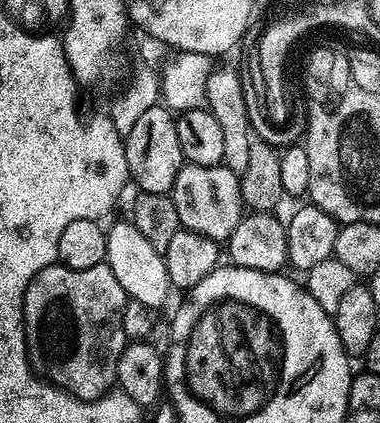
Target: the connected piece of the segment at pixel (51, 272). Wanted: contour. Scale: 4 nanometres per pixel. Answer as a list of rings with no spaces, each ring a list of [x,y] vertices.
[[[106,263],[100,265],[92,265],[92,269],[72,269],[71,267],[63,267],[55,265],[53,267],[45,267],[40,274],[32,280],[26,290],[26,301],[22,306],[22,312],[26,317],[26,349],[30,353],[30,363],[34,366],[34,370],[44,379],[49,379],[56,386],[61,387],[63,391],[69,391],[72,395],[79,397],[97,397],[105,395],[107,391],[115,386],[118,377],[118,362],[120,361],[120,353],[127,345],[127,337],[122,328],[122,314],[128,302],[124,289],[121,288],[116,276],[112,273]]]

